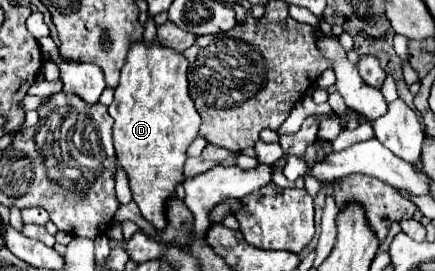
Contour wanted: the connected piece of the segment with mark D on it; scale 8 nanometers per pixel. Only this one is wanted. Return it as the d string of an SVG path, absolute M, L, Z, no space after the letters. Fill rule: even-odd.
M154 41L152 47L146 43L134 43L128 51L126 65L122 67L120 83L114 93L114 101L108 107L110 117L114 119L112 127L112 139L114 139L114 151L116 161L124 169L128 177L128 185L132 191L132 199L142 211L142 217L152 223L158 231L166 229L168 217L166 217L166 203L170 197L176 195L176 187L184 183L184 161L186 151L190 143L196 139L200 131L200 115L188 95L188 79L186 79L186 59L182 53L172 53L172 49L166 49Z

